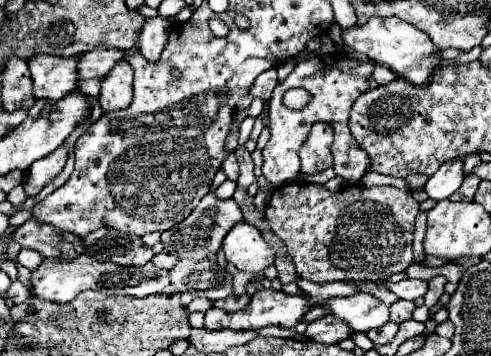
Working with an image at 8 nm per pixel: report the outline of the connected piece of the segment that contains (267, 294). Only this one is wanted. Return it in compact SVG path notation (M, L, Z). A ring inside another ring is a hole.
M261 289L257 291L249 305L237 313L225 313L217 307L209 309L205 313L205 329L207 331L217 331L217 329L261 329L261 327L267 327L267 325L277 325L277 327L295 327L297 323L303 321L305 313L309 311L311 307L305 307L305 297L303 295L287 295L283 291L273 291L273 289Z

